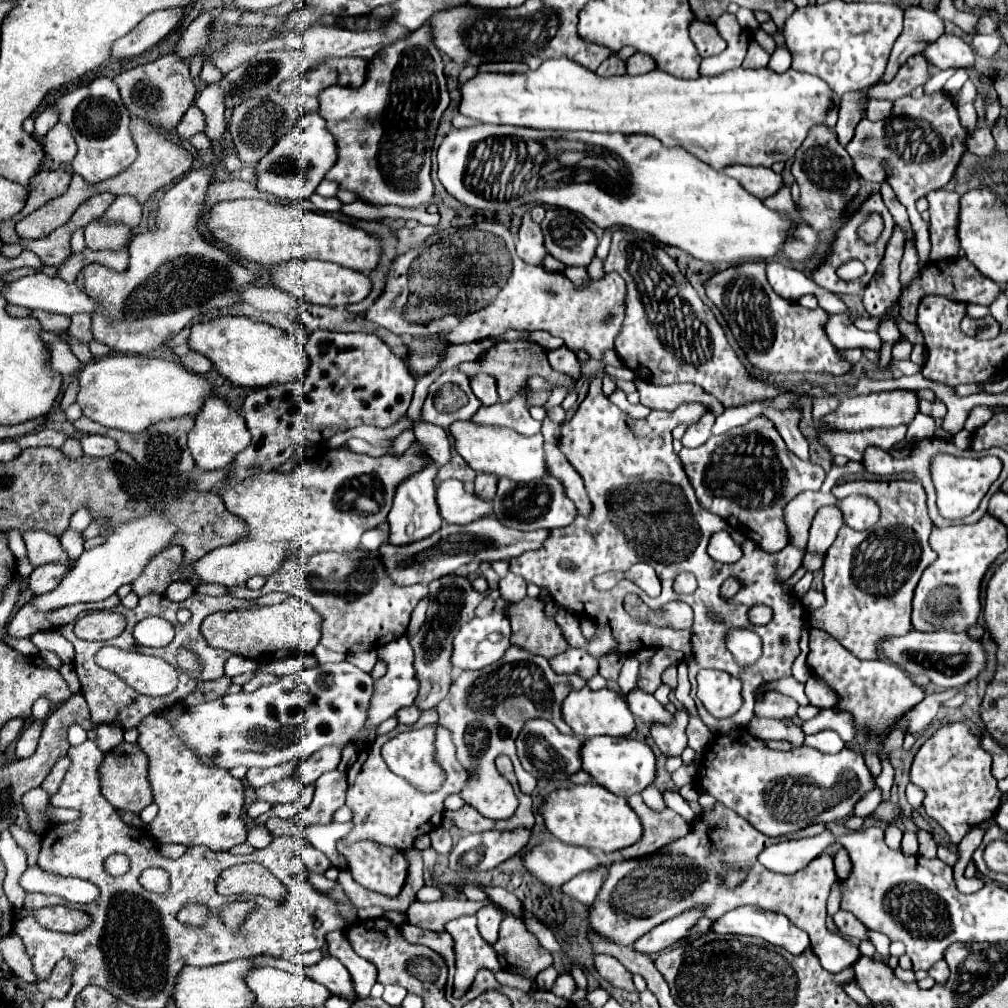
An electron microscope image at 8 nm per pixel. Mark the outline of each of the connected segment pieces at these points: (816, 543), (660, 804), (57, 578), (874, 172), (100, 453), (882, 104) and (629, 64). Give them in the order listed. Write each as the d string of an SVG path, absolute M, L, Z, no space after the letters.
M820 507L814 515L812 527L810 527L810 539L806 551L810 553L826 553L828 547L834 543L840 527L844 525L842 513L836 507Z
M648 785L644 791L642 791L642 799L648 803L648 807L652 809L664 809L664 801L662 801L662 793L658 791L656 785Z
M46 563L46 565L40 565L40 567L36 567L32 571L28 585L34 591L34 595L48 593L48 591L52 591L64 579L64 575L68 571L70 571L70 565L62 565L62 563Z
M856 159L854 171L858 177L862 177L866 181L876 181L876 183L884 181L884 169L880 167L878 159Z
M84 435L80 439L84 455L94 457L94 459L102 459L102 457L112 457L118 451L118 445L114 439L104 437L104 435Z
M868 99L868 101L866 101L866 107L864 107L864 117L870 119L870 121L884 119L884 117L890 115L890 109L892 109L892 103L890 103L890 101Z
M646 53L644 55L632 55L628 61L626 61L626 73L628 75L640 75L642 73L642 69L646 69L646 65L652 65L650 61L648 61L648 57L646 57Z

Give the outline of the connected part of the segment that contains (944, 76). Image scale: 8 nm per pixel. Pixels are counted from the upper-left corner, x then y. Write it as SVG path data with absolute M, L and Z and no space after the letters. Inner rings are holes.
M954 67L952 69L944 69L944 71L938 71L934 76L932 76L924 86L924 92L927 95L932 95L936 91L940 91L943 89L944 84L952 74L954 74Z

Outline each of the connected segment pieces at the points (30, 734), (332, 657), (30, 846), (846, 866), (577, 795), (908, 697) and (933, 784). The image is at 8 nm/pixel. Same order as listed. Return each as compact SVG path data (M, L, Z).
M32 721L32 723L20 733L20 737L18 737L18 741L16 741L16 757L25 759L35 753L42 729L43 721Z
M322 645L316 647L314 657L316 657L318 663L328 663L328 661L342 661L342 659L346 659L344 655L340 655L340 653L332 653L332 651L328 651L328 649L322 647Z
M16 823L10 825L10 833L12 833L12 837L16 839L18 847L24 849L28 867L34 867L34 865L36 865L36 859L38 859L38 851L40 851L40 841L42 841L42 837L36 835L36 833L32 833L32 831L22 831Z
M840 849L840 851L834 855L834 869L836 869L836 877L838 877L838 879L848 877L848 873L850 873L852 869L852 863L850 859L848 859L846 849Z
M592 781L550 791L538 807L538 813L542 815L546 829L562 843L614 853L640 839L640 819L630 811L626 799L604 791L604 787Z
M810 629L810 653L806 665L812 675L820 677L840 697L834 711L848 711L854 717L854 725L860 731L856 741L864 759L878 759L882 739L890 735L896 723L924 699L922 689L914 685L900 667L896 669L888 661L860 661L832 639L832 635L820 629Z
M964 723L942 725L914 755L910 767L910 781L924 791L924 811L936 823L940 823L950 835L952 843L960 839L984 819L996 815L1002 801L1002 791L992 775L992 755L982 749L980 735L970 733Z

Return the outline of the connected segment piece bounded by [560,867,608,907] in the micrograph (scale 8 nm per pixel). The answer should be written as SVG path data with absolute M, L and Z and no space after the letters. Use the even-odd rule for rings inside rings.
M596 867L592 871L578 873L568 883L564 883L560 889L562 889L564 895L580 901L584 907L590 907L596 901L600 889L602 889L606 873L608 873L606 867Z

